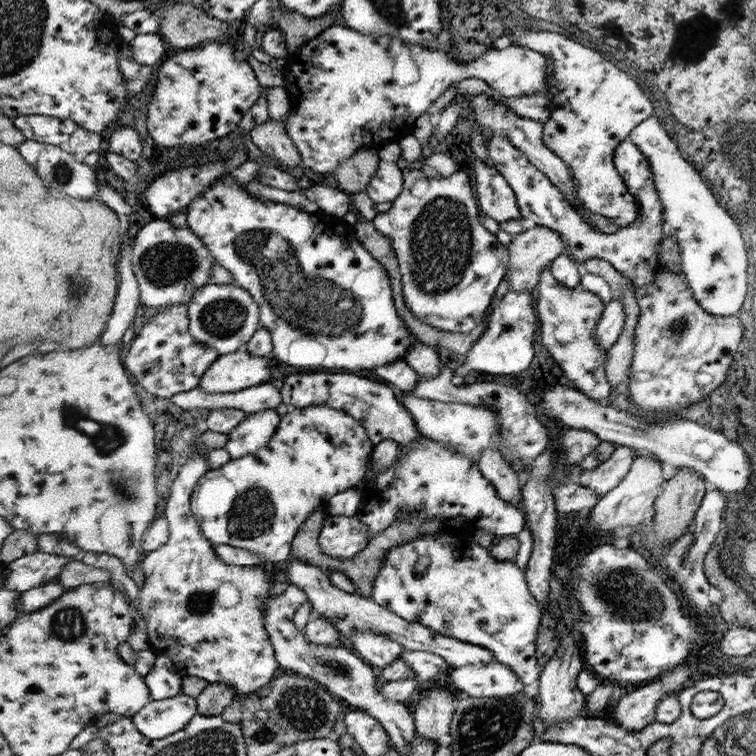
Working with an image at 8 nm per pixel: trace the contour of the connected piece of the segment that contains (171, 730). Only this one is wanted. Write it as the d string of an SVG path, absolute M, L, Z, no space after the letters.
M183 692L174 698L152 700L135 720L148 738L162 741L184 730L198 713L198 699Z

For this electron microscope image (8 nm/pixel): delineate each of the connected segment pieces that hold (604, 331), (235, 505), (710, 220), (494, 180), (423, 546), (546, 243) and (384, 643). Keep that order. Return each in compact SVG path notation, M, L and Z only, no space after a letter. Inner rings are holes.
M610 301L604 308L604 313L594 329L594 338L602 352L607 352L620 338L624 327L624 308L620 301Z
M312 405L304 408L290 408L285 415L281 416L278 428L274 431L266 447L260 448L256 454L250 454L236 460L231 459L228 464L222 465L219 469L211 469L206 476L202 478L200 484L196 487L193 496L193 511L198 518L201 518L202 530L206 538L209 538L216 546L218 544L229 544L234 548L243 548L258 554L261 554L266 561L272 563L286 560L292 554L294 536L303 522L317 509L322 508L333 496L344 490L352 489L357 485L368 472L370 456L372 456L374 446L368 438L365 428L347 412L336 410L324 405Z
M652 116L633 129L629 139L648 157L663 206L663 238L676 236L688 286L702 310L714 316L734 316L746 298L748 252L734 218L718 204L702 176L682 160L668 132Z
M475 161L471 165L476 169L476 183L479 189L479 201L482 212L496 222L508 222L521 217L517 198L507 180L494 168Z
M440 528L434 534L422 535L389 548L377 571L370 595L376 604L404 620L423 624L444 636L483 646L492 651L496 661L511 668L525 685L538 682L541 674L540 668L534 666L538 664L534 658L534 640L542 614L540 604L529 589L528 578L524 578L524 569L520 570L515 561L494 558L486 547L474 540L470 546L464 546L456 532L444 532Z
M529 224L524 232L519 233L511 242L509 247L510 262L509 272L506 279L510 285L510 291L535 292L537 284L541 280L541 272L549 268L560 253L567 250L565 240L551 228Z
M357 630L355 634L351 634L350 640L360 658L376 671L392 665L404 652L400 642L394 642L389 635L378 634L373 630Z

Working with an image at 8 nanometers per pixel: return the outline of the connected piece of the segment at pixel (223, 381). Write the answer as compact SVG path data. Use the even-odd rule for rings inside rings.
M246 348L221 355L205 375L201 388L208 393L234 393L266 384L270 368L266 357L252 355Z

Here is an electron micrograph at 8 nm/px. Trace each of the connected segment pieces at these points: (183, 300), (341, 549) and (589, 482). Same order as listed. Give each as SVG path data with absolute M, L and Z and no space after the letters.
M156 218L140 229L133 245L134 270L143 290L141 302L157 314L174 306L189 306L199 288L213 282L212 270L217 260L190 227L177 227L169 218Z
M356 514L347 517L328 516L320 530L321 551L334 558L348 560L369 543L369 528Z
M617 446L614 453L606 462L594 470L581 474L579 484L590 488L600 496L610 492L628 474L635 460L634 453L638 452L633 447Z

